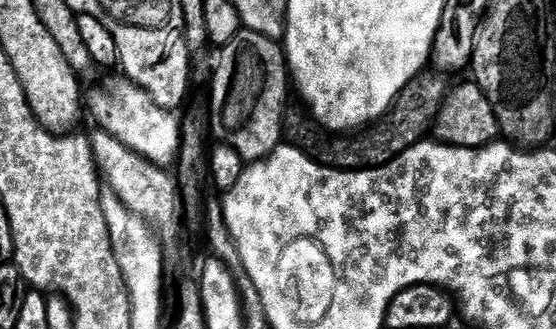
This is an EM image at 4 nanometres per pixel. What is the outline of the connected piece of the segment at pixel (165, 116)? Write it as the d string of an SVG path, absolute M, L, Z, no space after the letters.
M127 77L124 78L110 79L104 90L92 90L89 94L87 91L87 109L96 113L96 122L100 125L97 127L103 133L112 134L123 146L129 146L136 154L141 154L147 162L152 162L155 166L171 167L180 153L180 123L177 115L160 107L144 91L143 86Z

